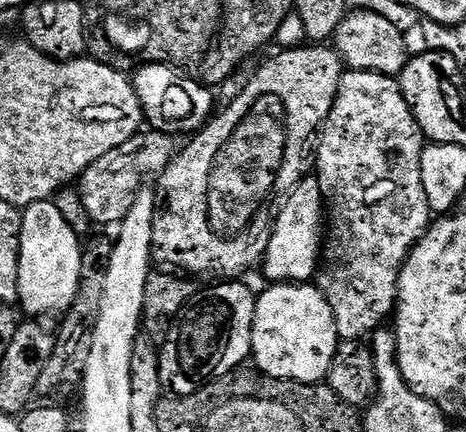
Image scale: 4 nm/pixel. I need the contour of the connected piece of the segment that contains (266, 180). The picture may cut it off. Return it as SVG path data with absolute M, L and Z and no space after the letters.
M302 46L277 51L272 60L267 60L255 72L255 77L243 88L243 93L224 110L212 115L204 128L199 129L186 141L187 149L180 151L172 160L171 165L158 177L158 191L161 193L161 211L156 215L153 226L153 260L156 265L170 266L175 270L182 270L187 274L200 272L203 276L219 276L215 278L239 278L242 272L247 272L251 267L258 265L266 257L267 247L271 241L271 235L275 229L275 220L281 214L285 202L293 194L293 190L302 182L308 179L307 172L316 167L317 164L317 140L327 115L331 112L333 102L337 98L339 83L345 71L343 60L339 53L331 46Z

